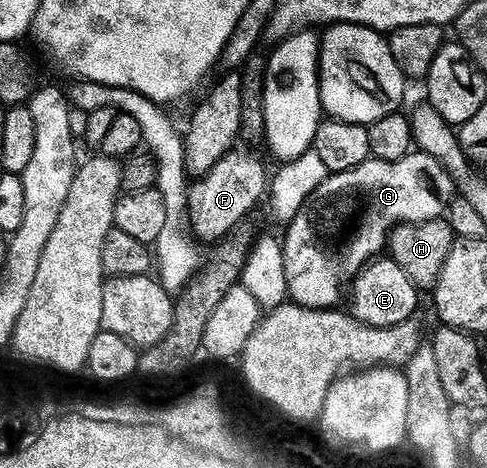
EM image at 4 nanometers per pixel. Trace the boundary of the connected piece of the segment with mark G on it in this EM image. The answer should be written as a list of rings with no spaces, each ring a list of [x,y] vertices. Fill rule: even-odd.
[[[414,151],[406,159],[398,159],[398,163],[369,159],[362,167],[329,175],[312,194],[311,207],[301,209],[287,226],[288,238],[282,241],[289,298],[305,309],[331,310],[340,295],[340,283],[348,269],[355,270],[363,266],[376,255],[374,253],[378,249],[385,248],[390,232],[388,221],[435,221],[445,216],[446,207],[451,206],[456,196],[457,189],[444,170],[444,165],[430,154],[419,151]],[[334,195],[359,197],[357,222],[352,224],[348,217],[339,218],[338,224],[344,228],[344,242],[340,246],[328,245],[323,249],[318,239],[320,225],[316,222],[316,213],[312,208],[322,208],[324,201],[331,202]]]

